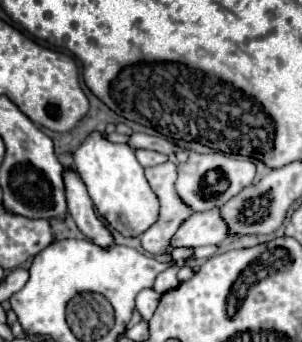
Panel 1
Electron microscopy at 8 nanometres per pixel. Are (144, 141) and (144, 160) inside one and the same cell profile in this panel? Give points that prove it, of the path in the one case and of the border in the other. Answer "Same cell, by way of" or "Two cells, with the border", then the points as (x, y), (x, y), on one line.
Two cells, with the border (135, 149), (154, 150), (157, 152), (162, 152), (163, 154), (166, 154), (168, 157), (171, 158)

